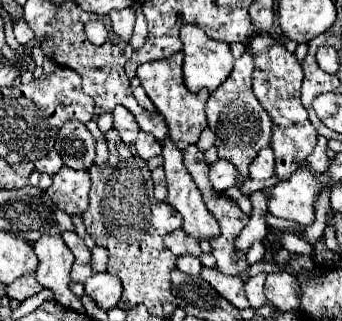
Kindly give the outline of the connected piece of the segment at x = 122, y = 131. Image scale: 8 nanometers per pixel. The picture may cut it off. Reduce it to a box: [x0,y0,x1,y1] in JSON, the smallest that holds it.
[113,105,139,145]

